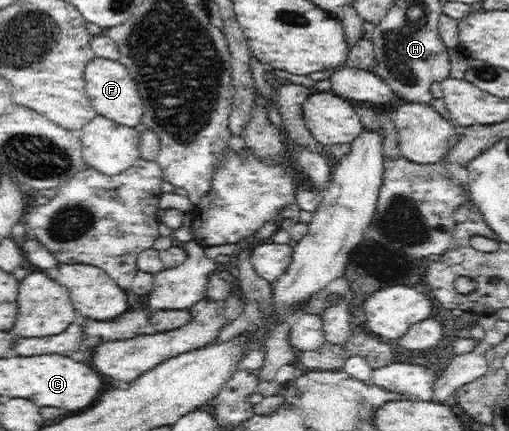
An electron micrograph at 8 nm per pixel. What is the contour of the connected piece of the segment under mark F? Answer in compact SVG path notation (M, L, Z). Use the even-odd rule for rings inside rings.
M94 57L85 66L83 79L85 91L98 115L105 116L126 127L136 127L141 123L144 112L143 100L132 75L120 64L119 60Z

